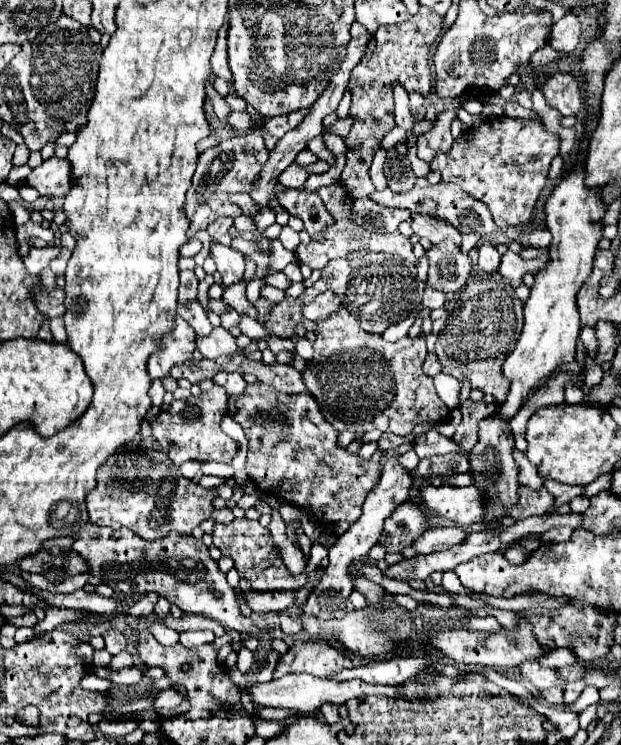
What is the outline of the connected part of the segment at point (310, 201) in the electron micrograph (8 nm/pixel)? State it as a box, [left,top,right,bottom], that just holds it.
[279,188,335,240]

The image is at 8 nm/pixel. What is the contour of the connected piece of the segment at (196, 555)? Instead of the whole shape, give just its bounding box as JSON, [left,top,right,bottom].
[73,524,261,636]

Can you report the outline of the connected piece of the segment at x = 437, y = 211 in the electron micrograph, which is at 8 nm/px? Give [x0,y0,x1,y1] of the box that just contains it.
[371,182,497,236]

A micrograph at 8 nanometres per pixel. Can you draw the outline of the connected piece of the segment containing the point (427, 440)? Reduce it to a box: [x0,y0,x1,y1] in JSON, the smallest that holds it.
[411,430,459,458]

